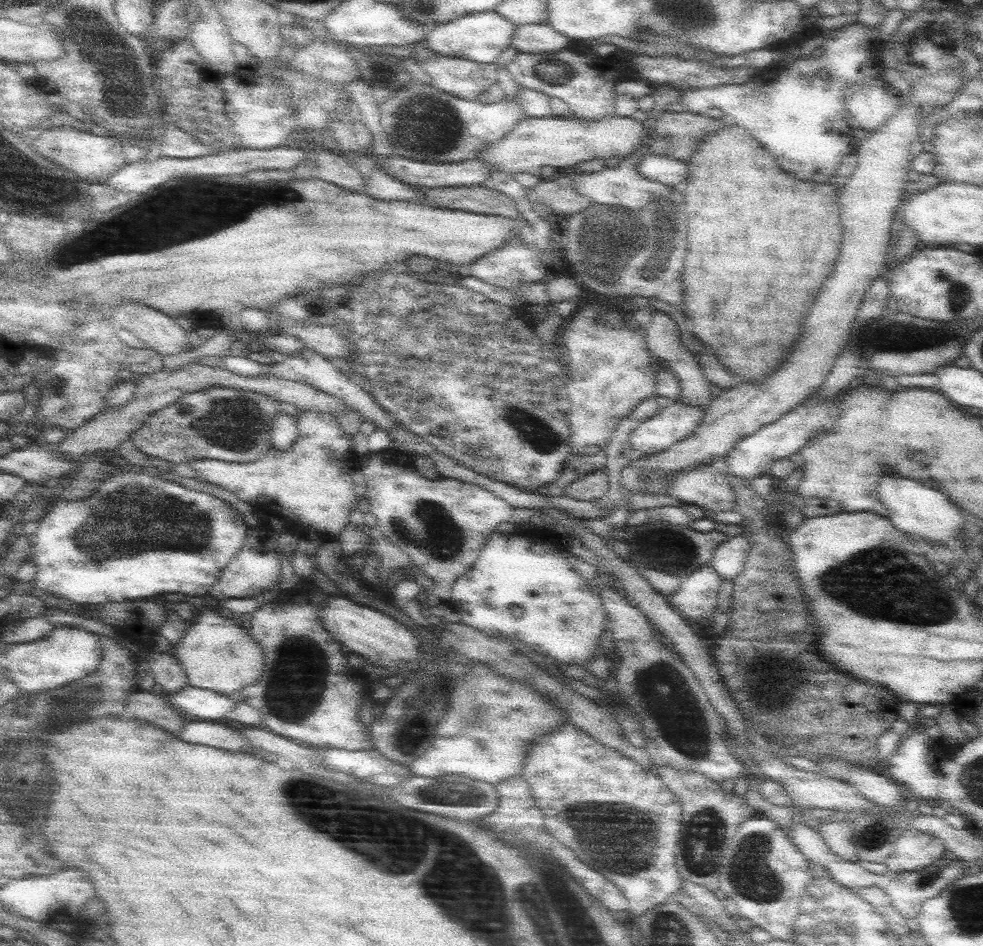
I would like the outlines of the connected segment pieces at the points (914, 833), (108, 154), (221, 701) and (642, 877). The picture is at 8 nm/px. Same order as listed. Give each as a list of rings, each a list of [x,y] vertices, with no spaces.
[[[904,830],[896,842],[892,855],[884,863],[890,874],[913,872],[938,861],[945,851],[942,840],[920,830]]]
[[[58,126],[52,130],[42,132],[34,140],[34,148],[56,162],[60,166],[73,170],[77,177],[88,179],[91,184],[105,184],[105,182],[114,176],[121,168],[127,165],[127,152],[125,144],[122,144],[118,138],[112,136],[97,136],[96,132],[80,132],[72,126]]]
[[[185,686],[176,694],[166,695],[168,700],[188,718],[198,716],[204,720],[222,720],[234,710],[236,697],[226,696],[208,689]]]
[[[568,720],[561,724],[557,730],[549,732],[549,734],[543,734],[541,738],[535,740],[534,744],[531,744],[531,750],[527,754],[522,776],[529,782],[532,796],[544,812],[544,826],[546,826],[546,830],[561,844],[570,847],[580,857],[580,860],[587,864],[586,866],[590,866],[592,870],[600,872],[600,875],[606,876],[608,880],[612,880],[614,884],[617,884],[622,889],[622,892],[629,900],[628,911],[634,920],[640,918],[647,910],[660,906],[669,897],[674,897],[678,892],[682,891],[683,880],[679,876],[675,863],[675,851],[679,844],[680,830],[682,829],[682,806],[680,799],[673,793],[673,790],[668,788],[668,785],[662,780],[660,775],[649,772],[633,758],[626,758],[617,750],[604,746],[604,744],[594,740],[587,732],[580,730],[572,721]]]

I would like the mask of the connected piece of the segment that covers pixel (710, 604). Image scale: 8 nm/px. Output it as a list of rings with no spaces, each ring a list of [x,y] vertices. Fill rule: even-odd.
[[[712,563],[701,566],[682,581],[676,593],[670,594],[671,604],[688,620],[697,623],[712,622],[717,610],[718,590],[723,578]]]

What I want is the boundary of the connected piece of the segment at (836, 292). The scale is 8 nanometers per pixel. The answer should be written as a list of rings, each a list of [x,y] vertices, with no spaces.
[[[964,63],[953,70],[946,72],[937,72],[936,74],[923,74],[920,78],[915,77],[910,81],[912,95],[902,97],[902,103],[897,108],[897,112],[887,120],[887,124],[881,126],[878,130],[870,131],[855,149],[857,166],[849,174],[843,176],[843,185],[839,194],[839,203],[841,206],[841,221],[843,224],[843,239],[834,272],[832,276],[823,284],[820,289],[820,296],[816,298],[816,304],[812,306],[812,312],[808,315],[808,320],[804,322],[804,332],[800,340],[796,342],[796,348],[792,348],[792,356],[780,365],[774,373],[755,380],[755,382],[736,383],[732,388],[722,391],[715,400],[711,400],[708,409],[705,410],[704,418],[700,426],[688,438],[681,440],[680,443],[673,444],[664,452],[655,455],[645,455],[637,461],[631,462],[621,473],[621,504],[628,503],[632,494],[645,491],[651,495],[662,493],[670,494],[668,477],[686,471],[690,471],[700,465],[713,464],[726,458],[728,453],[735,447],[735,444],[742,439],[758,432],[762,427],[768,426],[782,418],[787,412],[790,412],[799,406],[812,393],[816,392],[821,384],[828,378],[834,362],[838,356],[847,348],[850,339],[850,327],[854,324],[858,311],[862,306],[864,295],[867,294],[872,283],[881,275],[887,274],[890,267],[893,245],[890,244],[892,237],[892,222],[895,218],[894,212],[900,204],[905,192],[906,174],[912,174],[912,156],[908,151],[909,146],[920,140],[924,118],[928,114],[940,112],[950,104],[958,93],[962,92],[964,85],[962,77],[965,71]]]

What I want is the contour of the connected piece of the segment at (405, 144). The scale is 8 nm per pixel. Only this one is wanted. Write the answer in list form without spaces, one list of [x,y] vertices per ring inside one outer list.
[[[420,81],[398,89],[379,108],[381,125],[396,155],[424,161],[428,164],[444,164],[472,160],[488,145],[504,139],[524,117],[517,97],[505,97],[494,104],[484,104],[478,99],[462,100]]]

